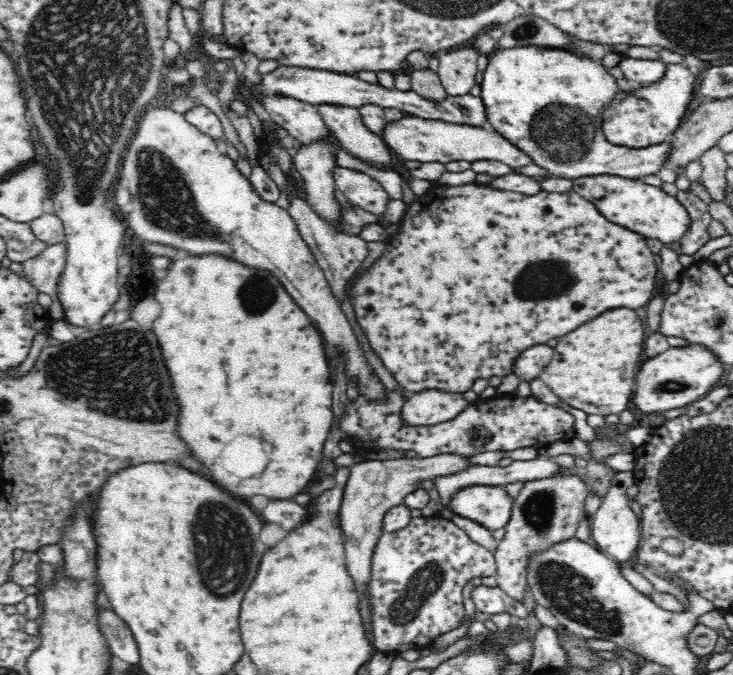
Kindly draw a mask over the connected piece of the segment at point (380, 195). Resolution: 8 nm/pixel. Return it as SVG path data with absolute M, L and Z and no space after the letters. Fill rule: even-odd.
M336 166L332 170L335 188L344 193L347 200L374 216L382 216L390 200L384 187L369 175L360 171Z

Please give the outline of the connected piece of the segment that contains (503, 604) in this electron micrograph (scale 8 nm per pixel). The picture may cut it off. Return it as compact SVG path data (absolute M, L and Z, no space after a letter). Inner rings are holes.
M482 584L475 586L471 592L471 598L475 608L486 614L497 615L508 612L513 619L527 619L530 614L522 602L508 596L499 586L488 587Z

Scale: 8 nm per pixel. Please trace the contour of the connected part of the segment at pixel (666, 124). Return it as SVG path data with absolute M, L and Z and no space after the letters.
M666 64L665 73L659 82L652 85L642 86L636 92L626 94L620 102L616 96L616 100L610 104L610 108L603 112L604 134L608 138L608 142L616 146L628 147L633 149L646 148L648 146L657 145L668 140L668 136L672 136L672 132L682 124L682 118L686 114L686 108L692 100L692 93L696 88L696 75L694 75L687 67L679 64Z

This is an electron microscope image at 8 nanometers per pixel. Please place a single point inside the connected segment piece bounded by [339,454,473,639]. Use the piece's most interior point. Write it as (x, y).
(373, 487)

